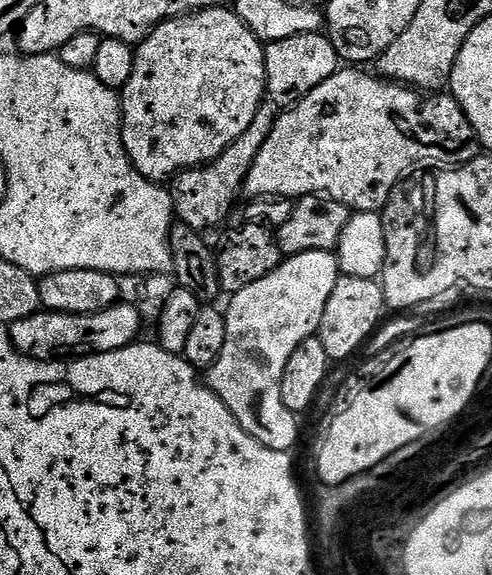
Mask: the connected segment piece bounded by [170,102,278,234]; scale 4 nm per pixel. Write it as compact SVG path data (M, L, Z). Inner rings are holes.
M271 102L261 104L258 114L254 114L254 122L246 126L246 134L226 146L218 158L200 168L188 168L171 177L172 210L179 223L204 234L207 233L207 228L218 227L231 214L232 207L236 204L236 195L241 195L250 174L250 166L254 166L254 158L258 158L258 150L262 150L262 142L266 142L266 138L270 138L270 130L274 130L277 115L277 105Z

